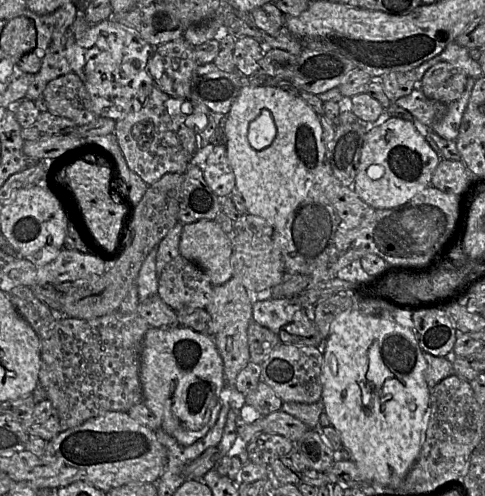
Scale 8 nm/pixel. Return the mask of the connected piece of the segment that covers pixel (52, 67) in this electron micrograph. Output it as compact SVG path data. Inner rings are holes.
M71 27L65 32L56 32L53 35L41 68L32 77L25 99L36 101L39 97L43 97L43 92L50 81L72 73L67 59L67 51L73 46L75 41Z

